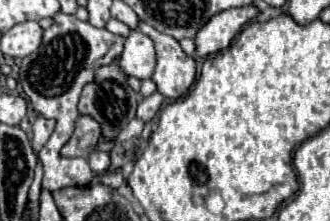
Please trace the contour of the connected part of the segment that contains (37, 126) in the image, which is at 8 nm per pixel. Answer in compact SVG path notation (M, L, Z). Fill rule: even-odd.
M41 116L35 120L35 124L33 124L33 140L31 140L35 154L39 154L41 146L49 140L53 128L55 128L53 120L47 120L47 118L41 118Z

